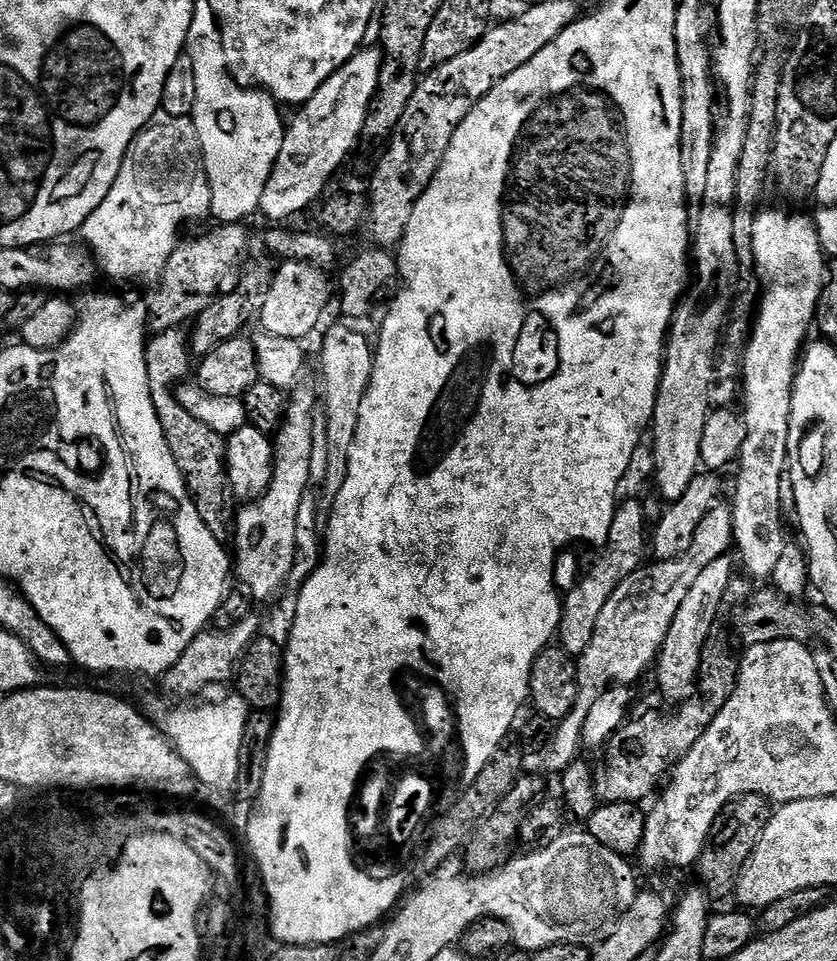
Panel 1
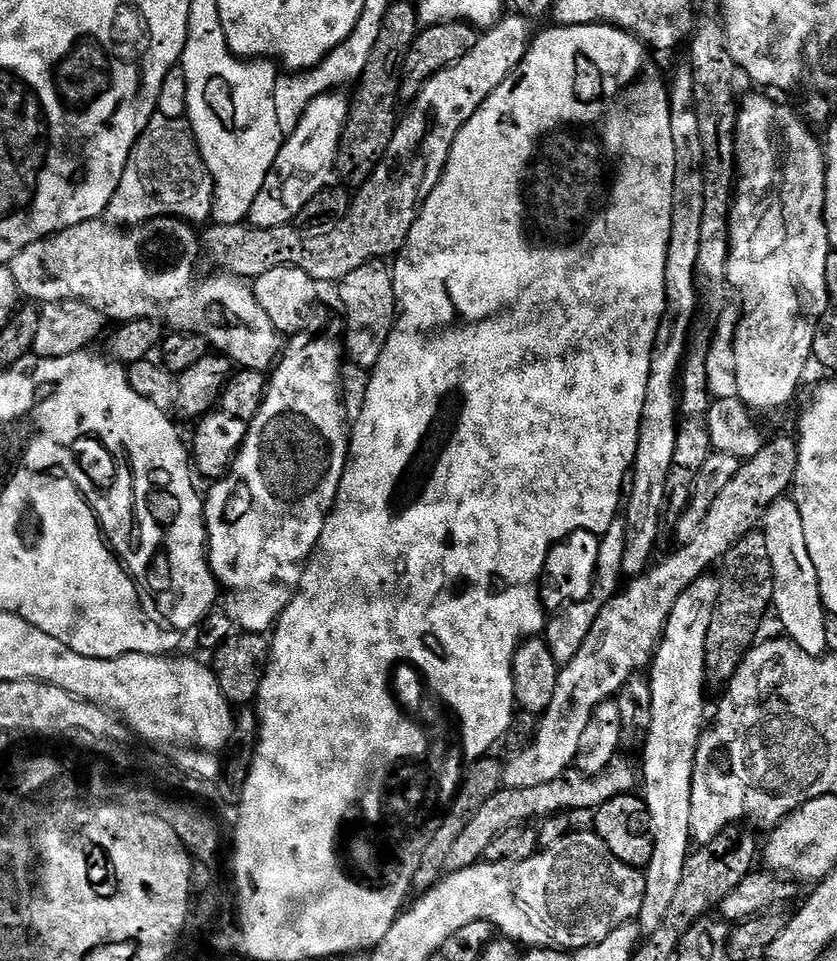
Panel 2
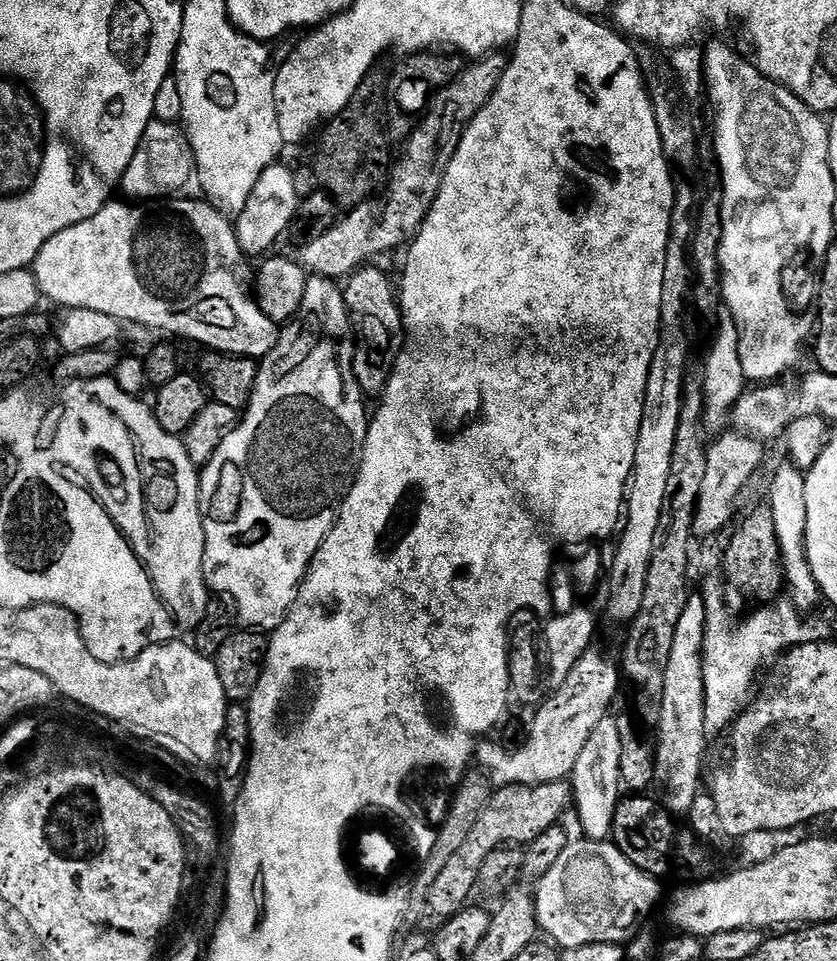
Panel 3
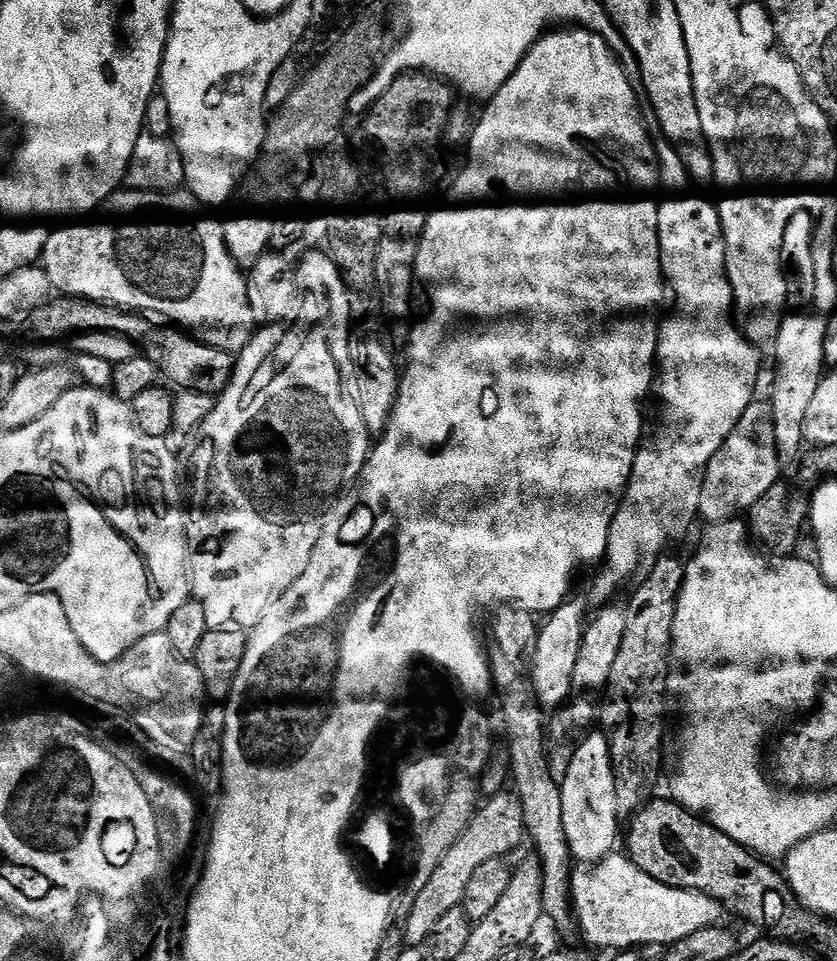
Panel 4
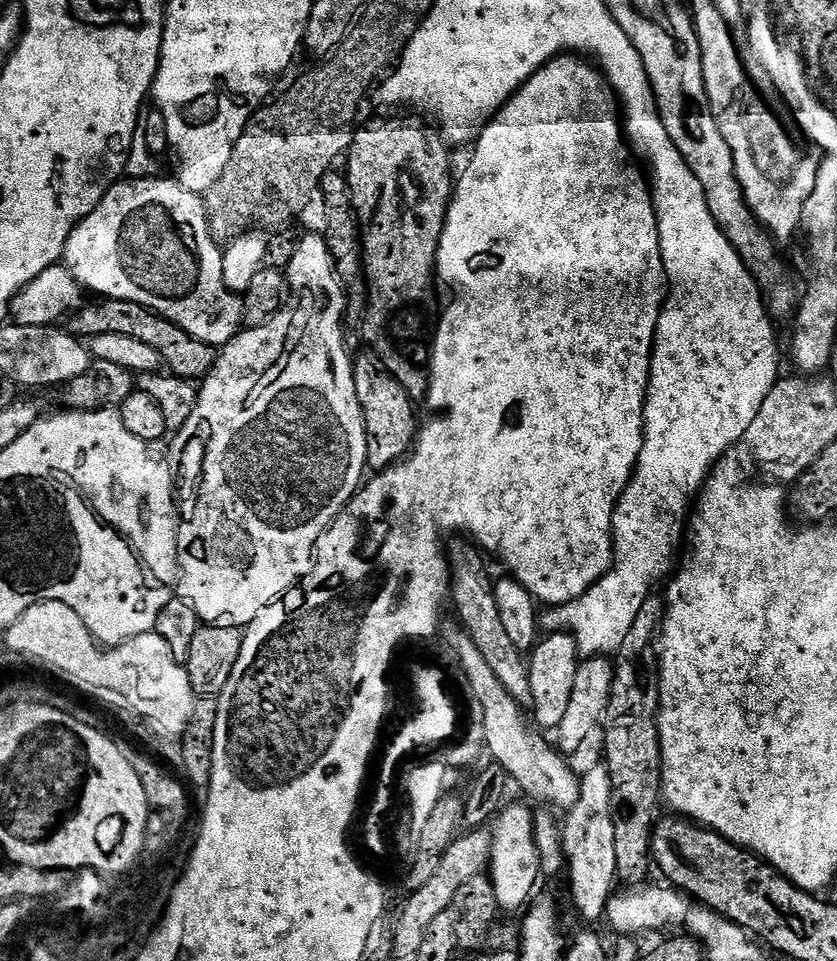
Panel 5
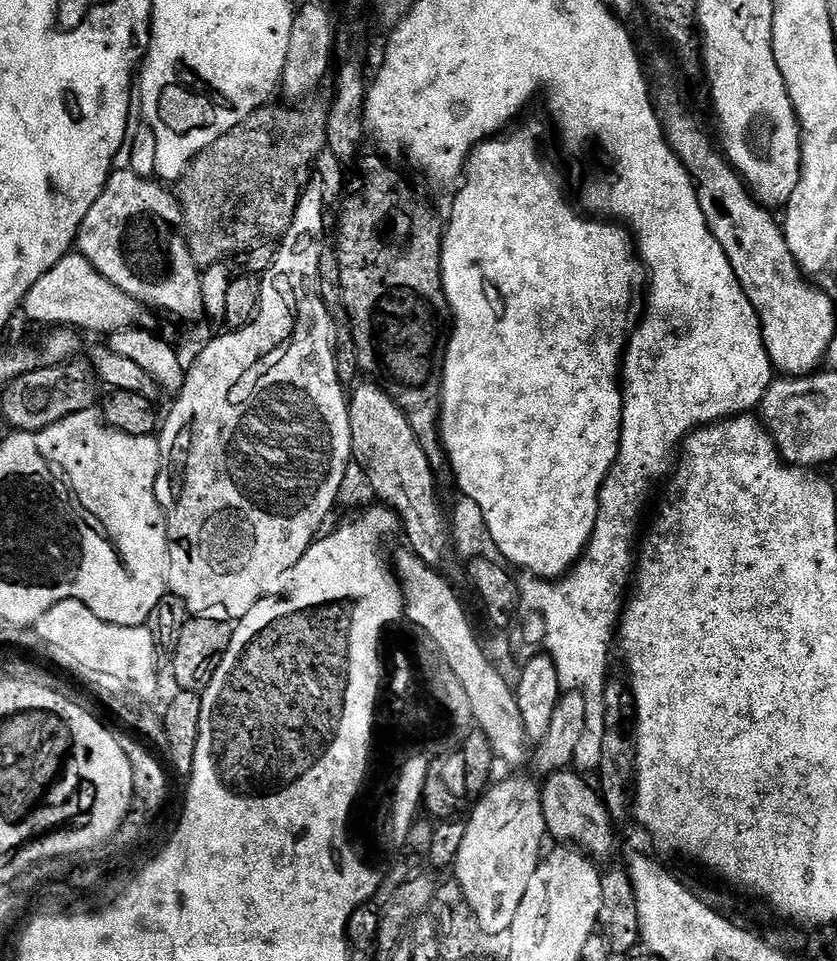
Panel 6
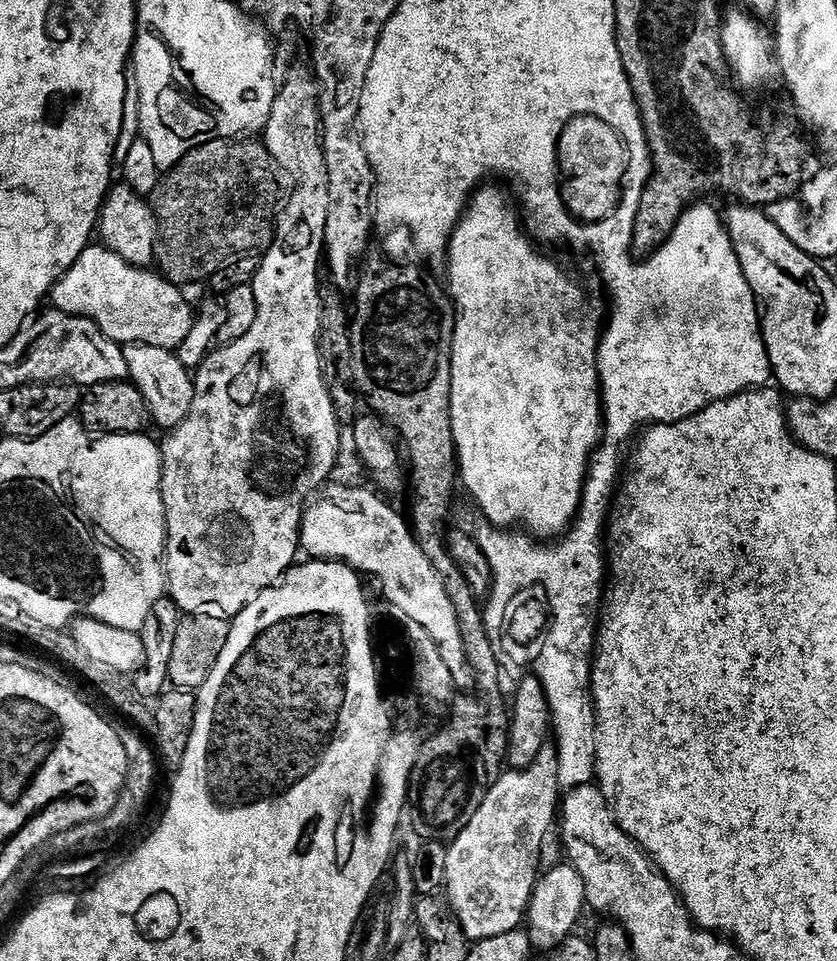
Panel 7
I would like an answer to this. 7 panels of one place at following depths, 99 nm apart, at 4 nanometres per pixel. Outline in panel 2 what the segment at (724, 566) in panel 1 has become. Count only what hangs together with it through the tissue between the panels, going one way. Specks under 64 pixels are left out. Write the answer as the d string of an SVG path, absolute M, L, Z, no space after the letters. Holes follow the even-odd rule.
M712 574L700 576L686 589L670 610L663 636L650 663L652 705L650 726L643 741L642 799L648 807L656 842L648 867L643 869L646 890L638 923L644 934L658 930L662 918L666 918L666 910L670 910L672 899L682 883L682 870L694 844L690 826L690 798L694 782L694 762L700 737L704 735L706 727L706 634L710 630L714 606L718 606L719 589L720 581Z

